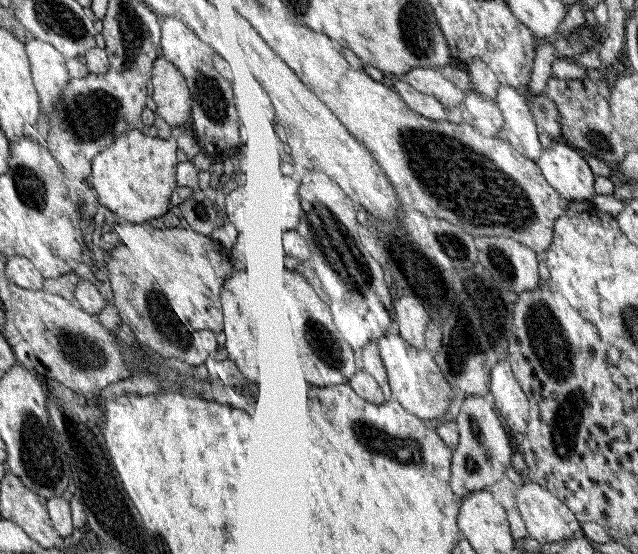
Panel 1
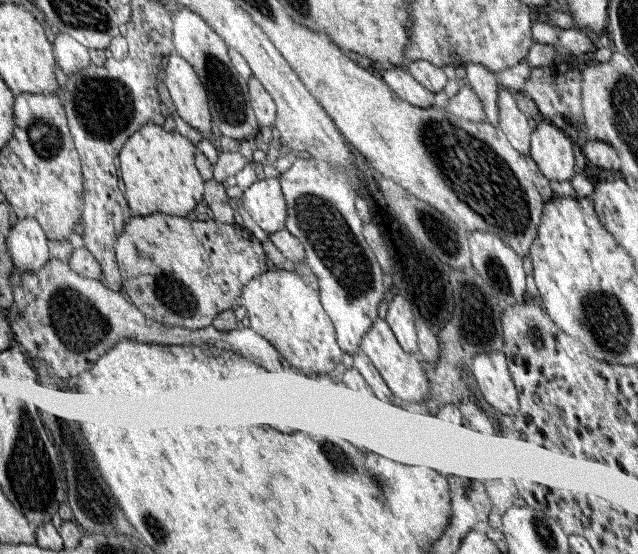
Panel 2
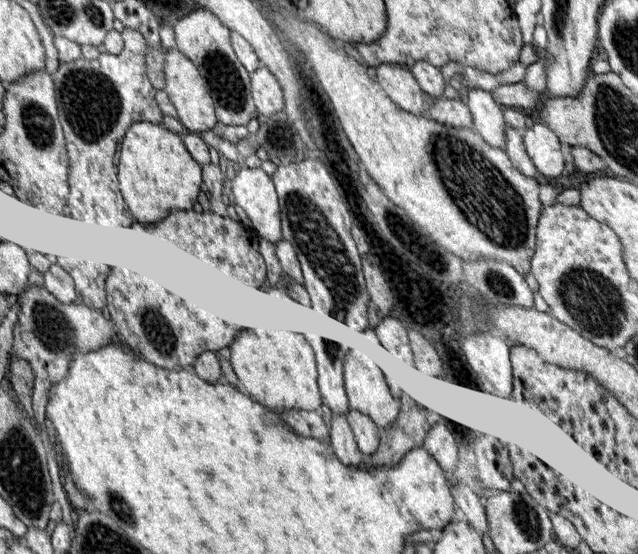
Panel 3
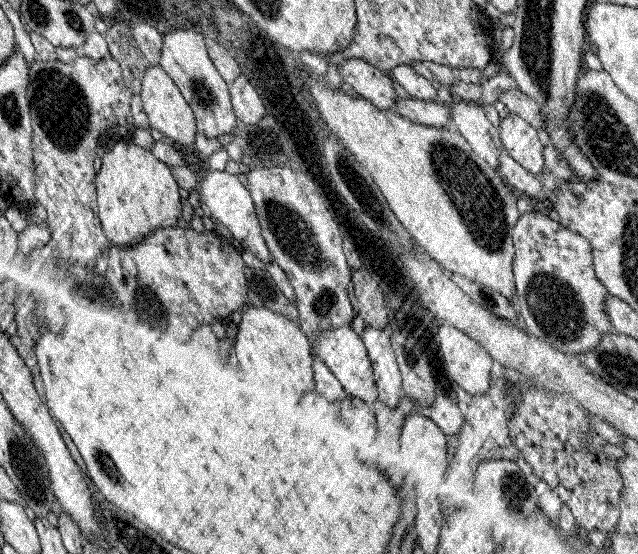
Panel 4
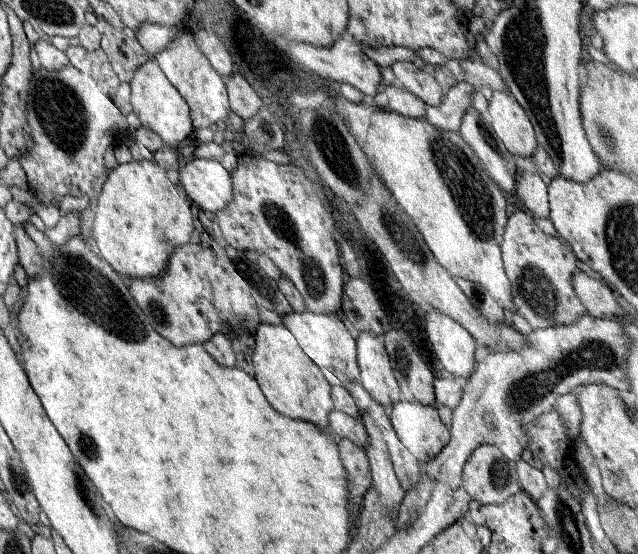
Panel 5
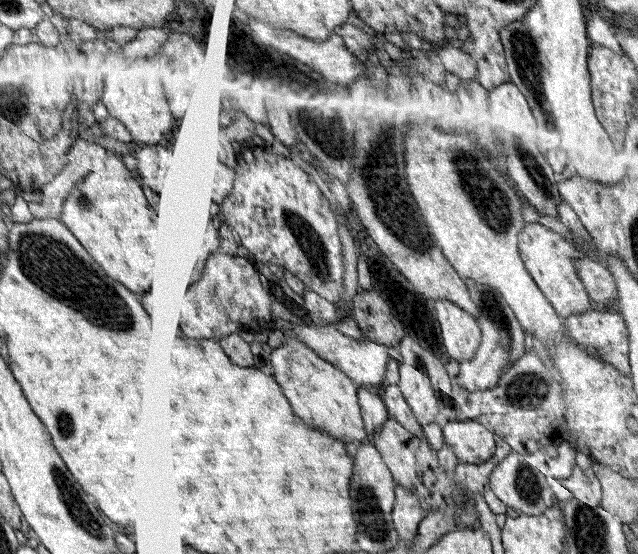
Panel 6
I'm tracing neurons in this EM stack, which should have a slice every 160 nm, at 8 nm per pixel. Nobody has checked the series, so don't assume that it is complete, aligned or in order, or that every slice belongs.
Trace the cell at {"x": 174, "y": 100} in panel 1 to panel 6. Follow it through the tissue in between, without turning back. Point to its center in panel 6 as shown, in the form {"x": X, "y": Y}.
{"x": 132, "y": 94}

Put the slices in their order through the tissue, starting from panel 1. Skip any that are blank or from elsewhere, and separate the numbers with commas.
1, 2, 3, 4, 5, 6

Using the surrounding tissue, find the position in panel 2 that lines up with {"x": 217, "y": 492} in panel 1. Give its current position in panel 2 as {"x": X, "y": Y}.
{"x": 242, "y": 484}

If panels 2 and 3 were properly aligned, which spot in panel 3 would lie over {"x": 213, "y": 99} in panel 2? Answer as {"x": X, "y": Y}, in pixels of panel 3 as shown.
{"x": 220, "y": 92}

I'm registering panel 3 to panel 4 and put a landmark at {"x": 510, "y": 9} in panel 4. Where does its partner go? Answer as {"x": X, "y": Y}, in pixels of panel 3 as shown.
{"x": 521, "y": 5}

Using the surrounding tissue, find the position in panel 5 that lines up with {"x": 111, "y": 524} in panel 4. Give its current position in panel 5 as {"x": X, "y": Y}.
{"x": 113, "y": 529}

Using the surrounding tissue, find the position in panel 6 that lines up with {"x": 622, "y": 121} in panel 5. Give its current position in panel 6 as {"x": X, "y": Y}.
{"x": 637, "y": 123}

